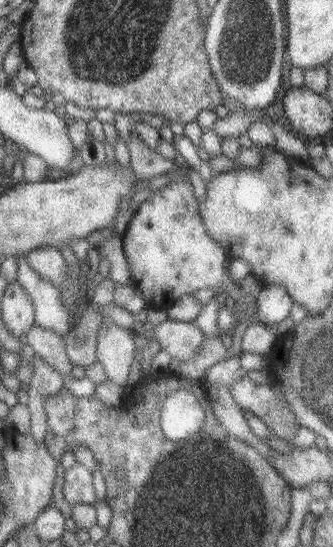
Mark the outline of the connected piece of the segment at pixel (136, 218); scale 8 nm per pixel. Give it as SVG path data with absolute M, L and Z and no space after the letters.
M178 170L167 172L171 182L163 188L153 191L144 202L138 204L134 215L129 221L127 230L121 238L122 249L128 266L127 284L139 295L145 306L166 310L174 301L182 296L191 295L199 288L209 288L218 292L225 290L229 300L240 305L255 304L250 296L244 296L236 288L231 279L224 273L224 262L228 258L224 248L221 248L206 232L198 211L198 202L193 197L191 185L185 173Z

